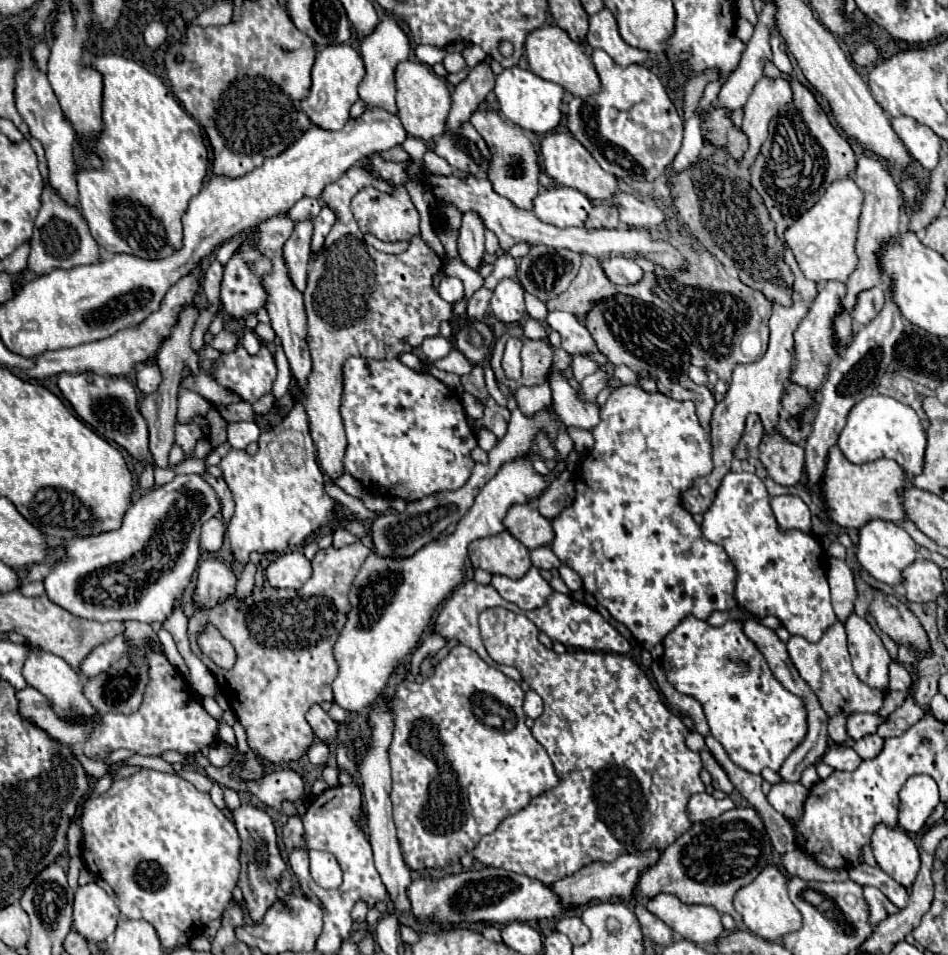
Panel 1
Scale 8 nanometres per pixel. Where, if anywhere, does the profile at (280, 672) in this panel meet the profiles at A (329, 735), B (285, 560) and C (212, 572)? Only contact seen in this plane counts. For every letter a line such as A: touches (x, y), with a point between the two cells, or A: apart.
A: touches (308, 721)
B: touches (293, 588)
C: touches (215, 604)

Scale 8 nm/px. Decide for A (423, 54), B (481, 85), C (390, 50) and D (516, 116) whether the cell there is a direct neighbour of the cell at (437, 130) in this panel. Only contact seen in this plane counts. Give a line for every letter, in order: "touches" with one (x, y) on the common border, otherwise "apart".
A: touches (423, 63)
B: touches (449, 108)
C: touches (395, 85)
D: apart

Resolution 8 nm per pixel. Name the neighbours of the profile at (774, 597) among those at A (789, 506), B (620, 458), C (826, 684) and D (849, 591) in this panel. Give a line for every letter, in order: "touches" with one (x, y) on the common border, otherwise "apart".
A: touches (778, 525)
B: touches (728, 558)
C: touches (817, 640)
D: touches (829, 590)

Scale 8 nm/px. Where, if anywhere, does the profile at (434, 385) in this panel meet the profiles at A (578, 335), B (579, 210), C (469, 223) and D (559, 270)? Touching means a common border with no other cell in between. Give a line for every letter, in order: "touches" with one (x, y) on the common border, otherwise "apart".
A: apart
B: apart
C: apart
D: apart

